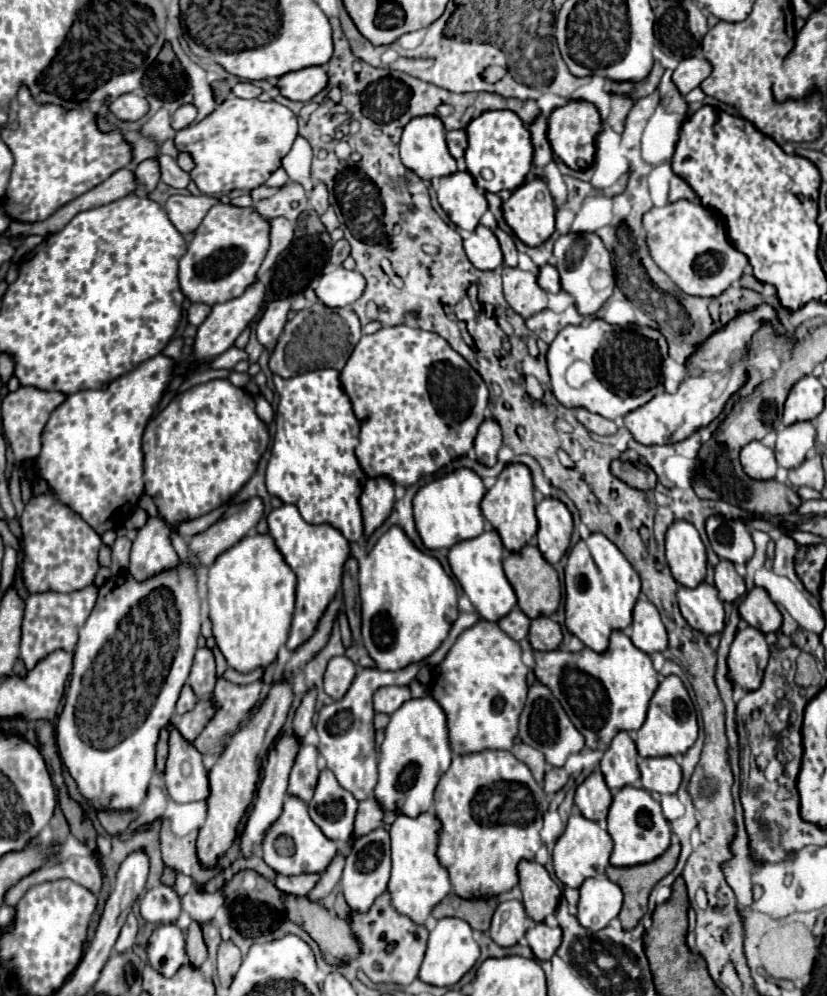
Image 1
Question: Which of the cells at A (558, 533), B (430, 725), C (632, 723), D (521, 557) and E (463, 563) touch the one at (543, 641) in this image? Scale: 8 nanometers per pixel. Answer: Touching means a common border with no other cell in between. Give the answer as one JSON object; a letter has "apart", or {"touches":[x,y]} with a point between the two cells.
{"A":"apart","B":"apart","C":{"touches":[546,651]},"D":{"touches":[541,616]},"E":"apart"}

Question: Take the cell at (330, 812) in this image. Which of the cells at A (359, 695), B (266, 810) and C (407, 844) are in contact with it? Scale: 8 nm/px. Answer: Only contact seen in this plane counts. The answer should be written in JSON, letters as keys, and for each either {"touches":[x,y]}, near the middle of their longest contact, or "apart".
{"A":{"touches":[339,783]},"B":"apart","C":"apart"}

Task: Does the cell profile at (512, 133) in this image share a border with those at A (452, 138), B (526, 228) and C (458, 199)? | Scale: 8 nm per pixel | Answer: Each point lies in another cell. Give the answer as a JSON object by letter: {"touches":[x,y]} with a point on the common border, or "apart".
{"A":{"touches":[467,143]},"B":{"touches":[516,187]},"C":{"touches":[474,181]}}

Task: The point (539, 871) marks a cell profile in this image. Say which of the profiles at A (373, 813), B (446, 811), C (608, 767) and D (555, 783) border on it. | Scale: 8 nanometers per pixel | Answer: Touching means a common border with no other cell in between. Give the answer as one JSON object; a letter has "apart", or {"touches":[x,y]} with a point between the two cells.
{"A":"apart","B":{"touches":[517,866]},"C":"apart","D":"apart"}

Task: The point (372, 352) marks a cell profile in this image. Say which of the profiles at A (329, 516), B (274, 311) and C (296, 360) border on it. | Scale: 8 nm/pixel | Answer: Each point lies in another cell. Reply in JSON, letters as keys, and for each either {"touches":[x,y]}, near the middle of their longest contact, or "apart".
{"A":{"touches":[358,423]},"B":"apart","C":{"touches":[351,352]}}

